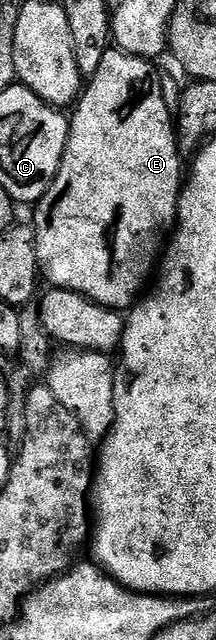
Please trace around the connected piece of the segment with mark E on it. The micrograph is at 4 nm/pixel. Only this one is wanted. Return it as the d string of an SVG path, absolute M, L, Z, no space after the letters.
M110 47L106 51L102 63L99 64L99 69L92 77L88 78L81 96L75 102L75 108L72 110L74 113L71 113L69 117L69 138L67 139L67 147L63 151L59 171L55 175L51 187L42 195L41 200L36 202L35 208L32 210L34 213L31 224L35 231L35 247L37 248L37 262L41 268L41 277L44 280L49 280L48 284L52 288L75 291L95 303L118 311L128 310L138 300L142 290L146 288L145 280L148 279L149 272L151 272L151 277L158 264L159 254L162 252L163 242L167 237L167 230L177 220L177 199L181 195L183 184L183 165L181 169L183 150L175 128L175 117L171 109L169 113L169 105L165 102L165 93L161 90L161 81L157 78L157 69L153 65L156 64L148 57L124 53L123 50L116 47Z

